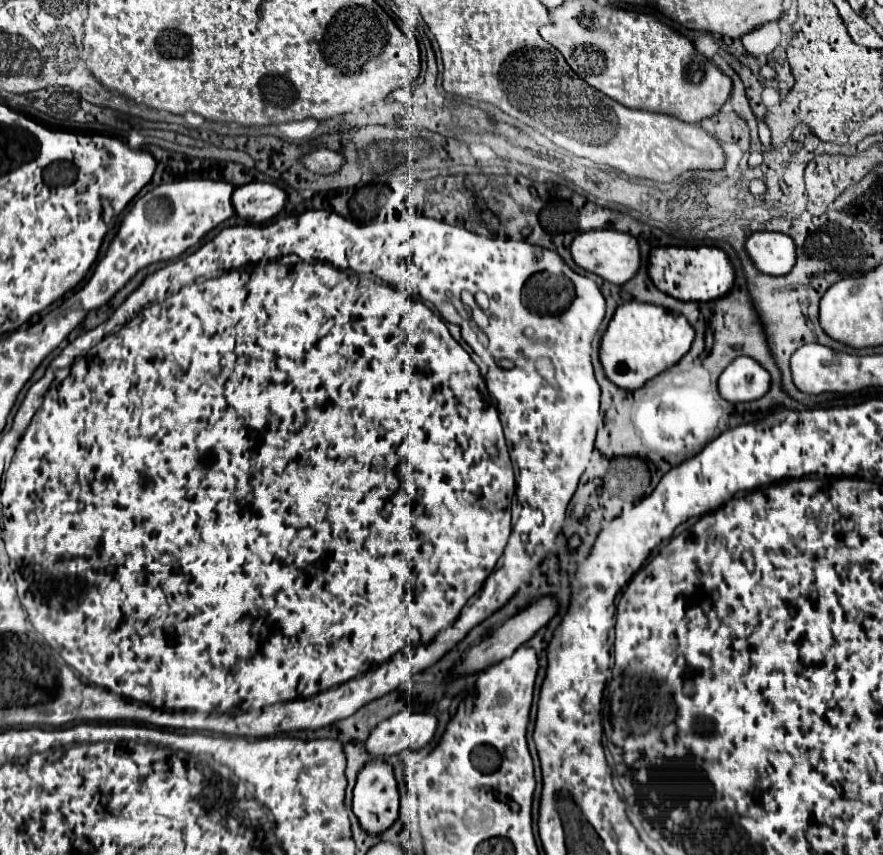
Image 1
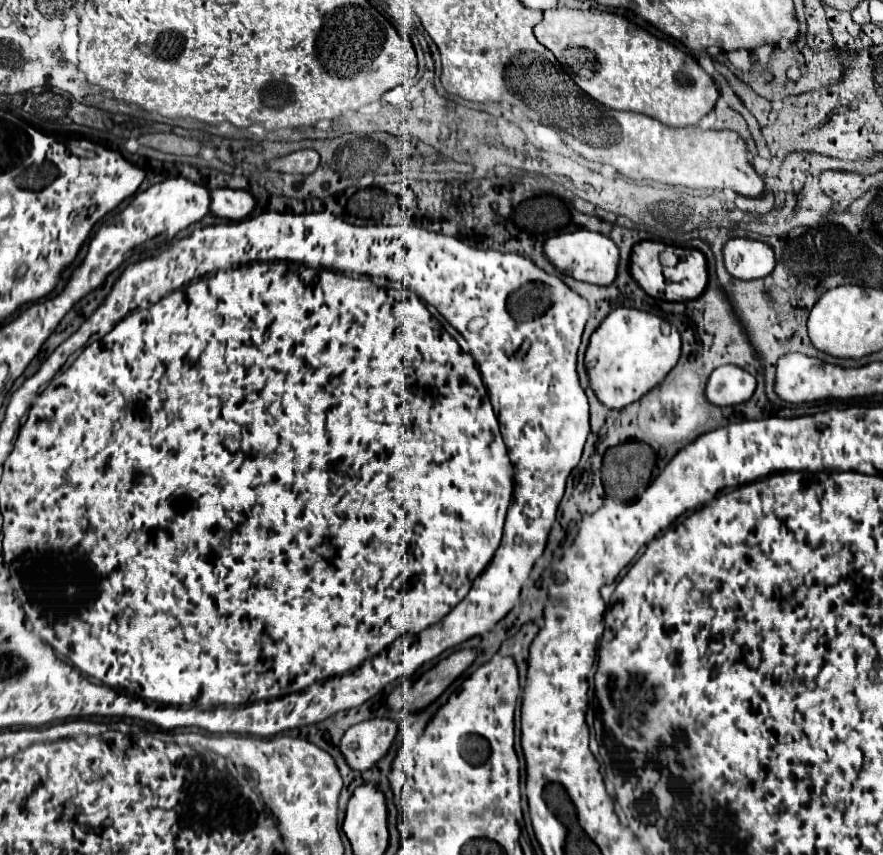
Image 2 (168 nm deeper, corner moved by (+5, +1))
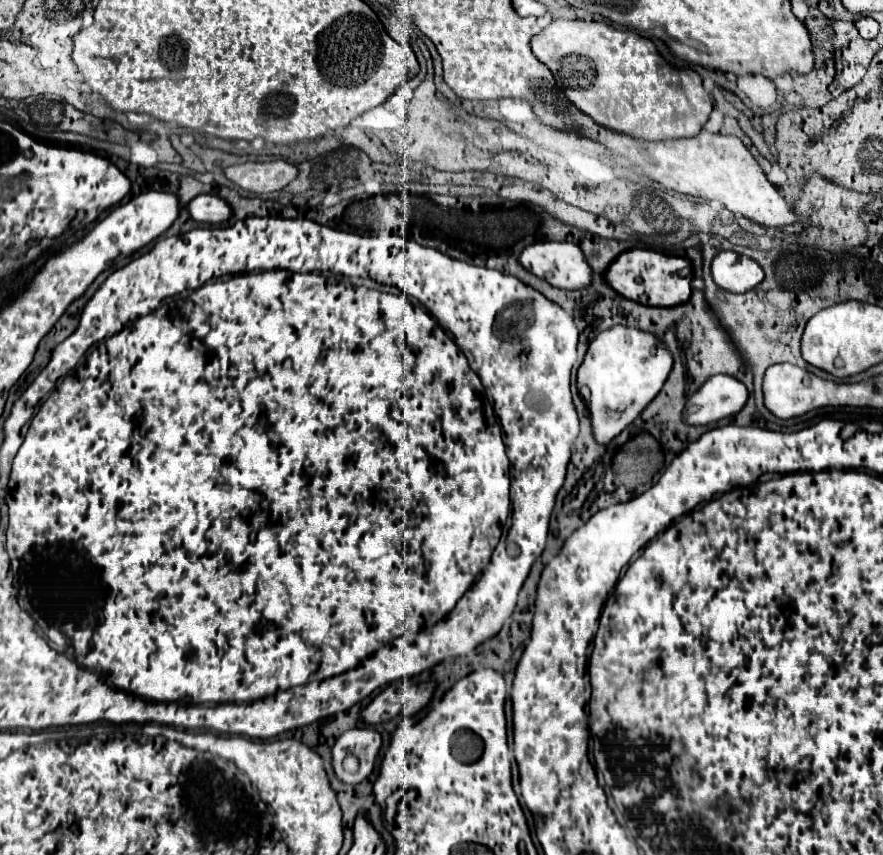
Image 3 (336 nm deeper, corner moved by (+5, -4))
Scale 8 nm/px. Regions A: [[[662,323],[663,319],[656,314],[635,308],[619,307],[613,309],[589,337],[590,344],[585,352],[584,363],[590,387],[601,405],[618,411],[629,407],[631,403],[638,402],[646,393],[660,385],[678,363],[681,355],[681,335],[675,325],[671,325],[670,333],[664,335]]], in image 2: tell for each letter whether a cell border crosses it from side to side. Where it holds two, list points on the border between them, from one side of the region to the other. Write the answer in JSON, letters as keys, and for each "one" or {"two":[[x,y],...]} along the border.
{"A":"one"}

